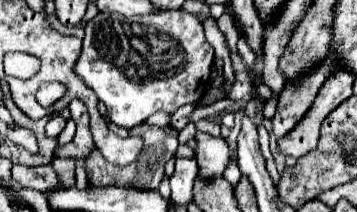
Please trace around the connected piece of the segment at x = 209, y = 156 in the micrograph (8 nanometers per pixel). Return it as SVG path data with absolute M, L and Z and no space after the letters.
M197 132L197 152L195 160L199 164L199 174L205 178L221 176L229 162L229 148L221 136L209 136L205 132Z

